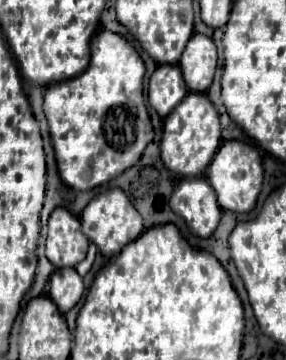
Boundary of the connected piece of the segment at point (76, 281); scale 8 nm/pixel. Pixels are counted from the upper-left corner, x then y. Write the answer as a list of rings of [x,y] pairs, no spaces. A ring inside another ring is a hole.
[[[73,268],[65,272],[53,272],[49,280],[49,298],[57,304],[61,314],[67,314],[83,296],[83,280]]]

